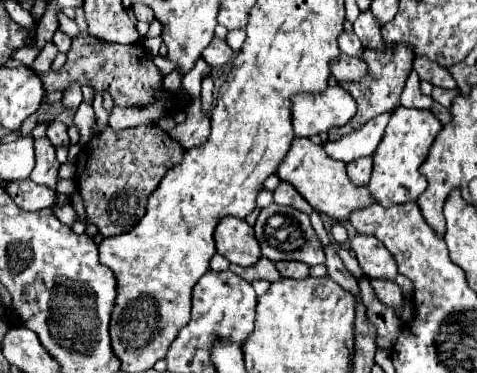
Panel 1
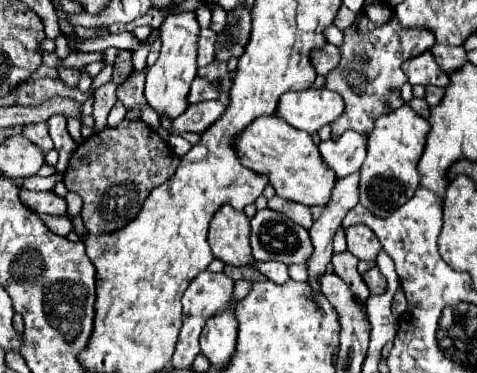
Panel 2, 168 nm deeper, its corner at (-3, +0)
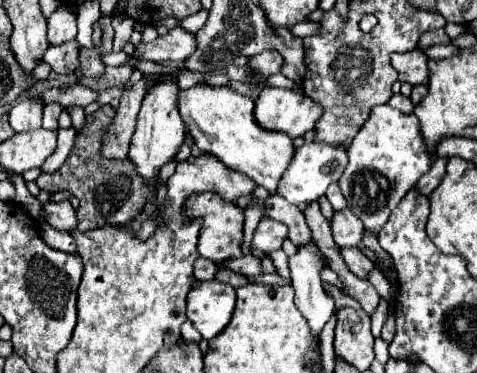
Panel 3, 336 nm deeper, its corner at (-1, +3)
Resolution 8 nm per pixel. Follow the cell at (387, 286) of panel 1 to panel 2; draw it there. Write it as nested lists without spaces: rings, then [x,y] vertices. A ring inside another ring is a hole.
[[[371,267],[363,273],[363,281],[367,283],[371,295],[381,295],[385,293],[385,287],[387,287],[387,279],[383,277],[383,273],[379,271],[379,267]]]

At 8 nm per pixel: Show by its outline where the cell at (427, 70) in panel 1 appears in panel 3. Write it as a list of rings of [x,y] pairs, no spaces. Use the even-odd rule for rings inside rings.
[[[419,48],[391,56],[393,68],[399,72],[399,82],[427,84],[429,82],[429,56]]]

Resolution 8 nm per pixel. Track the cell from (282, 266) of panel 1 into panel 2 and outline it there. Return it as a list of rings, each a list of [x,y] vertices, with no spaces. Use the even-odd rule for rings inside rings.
[[[257,261],[253,263],[255,271],[259,271],[261,275],[265,275],[267,279],[271,279],[273,283],[285,283],[289,281],[289,275],[287,275],[287,265],[285,263],[279,263],[279,261]]]

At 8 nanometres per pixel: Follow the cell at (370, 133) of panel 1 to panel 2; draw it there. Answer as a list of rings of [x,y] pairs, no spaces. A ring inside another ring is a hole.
[[[351,129],[345,131],[337,141],[329,139],[317,145],[319,153],[323,157],[323,163],[335,173],[337,179],[343,179],[355,171],[365,161],[365,149],[367,149],[367,137],[353,133]]]

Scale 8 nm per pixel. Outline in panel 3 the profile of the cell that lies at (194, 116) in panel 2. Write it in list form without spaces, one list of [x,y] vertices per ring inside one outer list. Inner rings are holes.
[[[193,86],[181,92],[179,112],[185,122],[185,132],[191,134],[201,152],[215,154],[227,168],[247,174],[255,184],[277,194],[277,186],[289,168],[295,144],[285,132],[265,130],[255,120],[255,100],[251,96],[241,96],[229,86]]]

